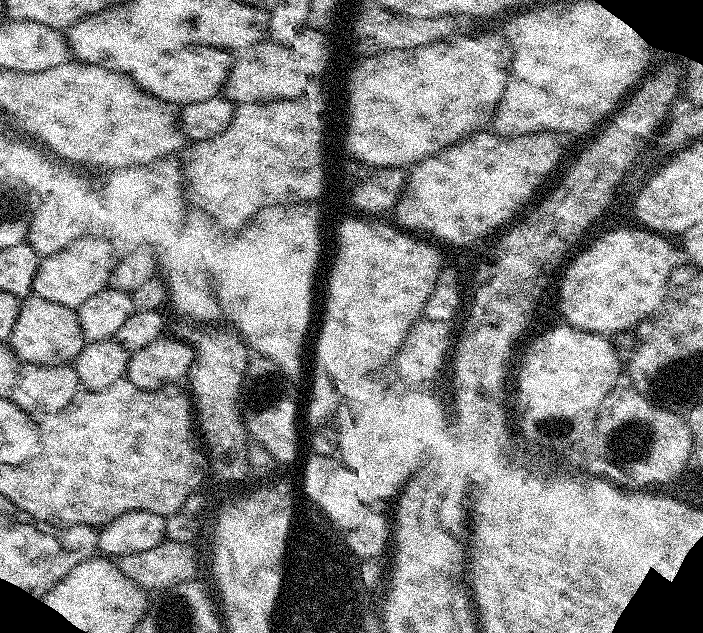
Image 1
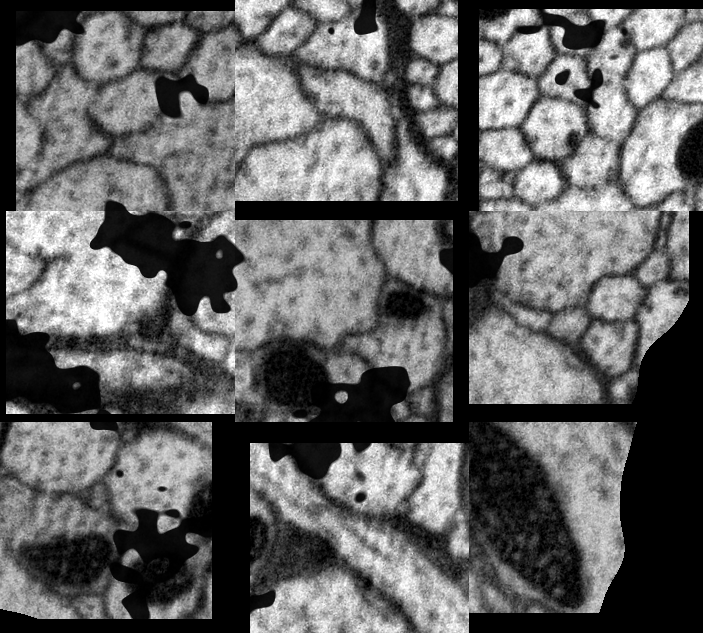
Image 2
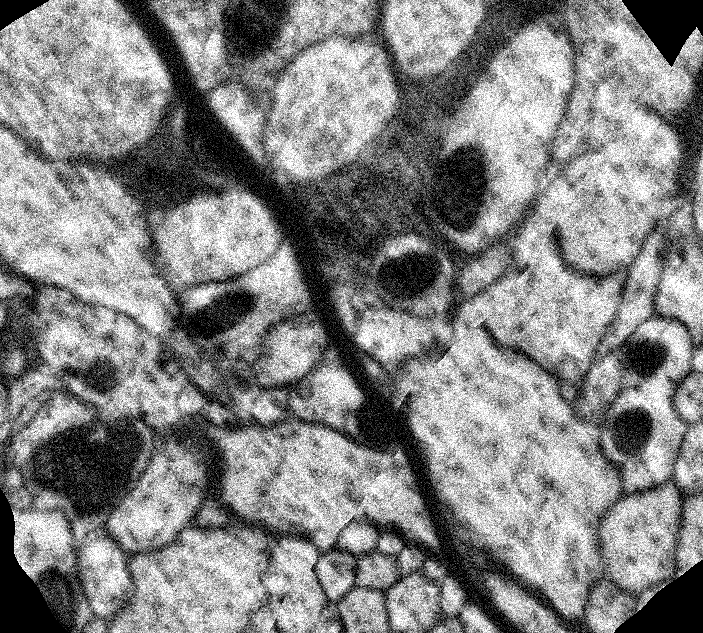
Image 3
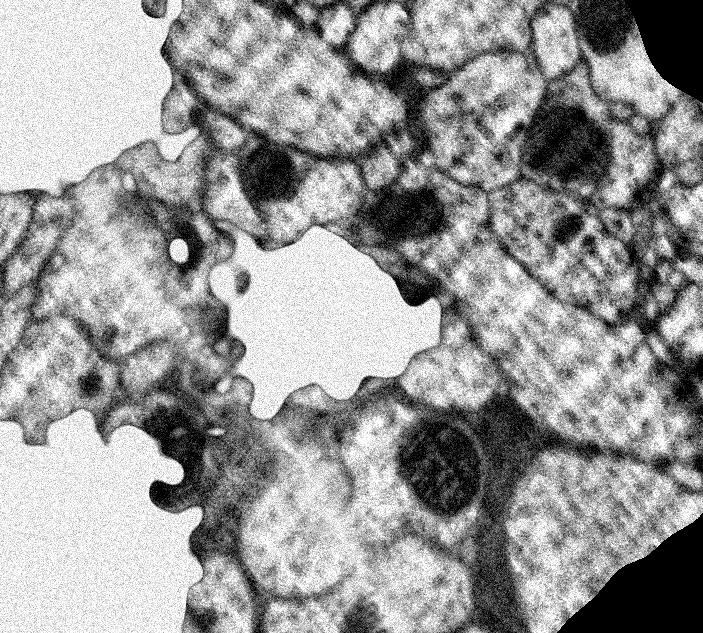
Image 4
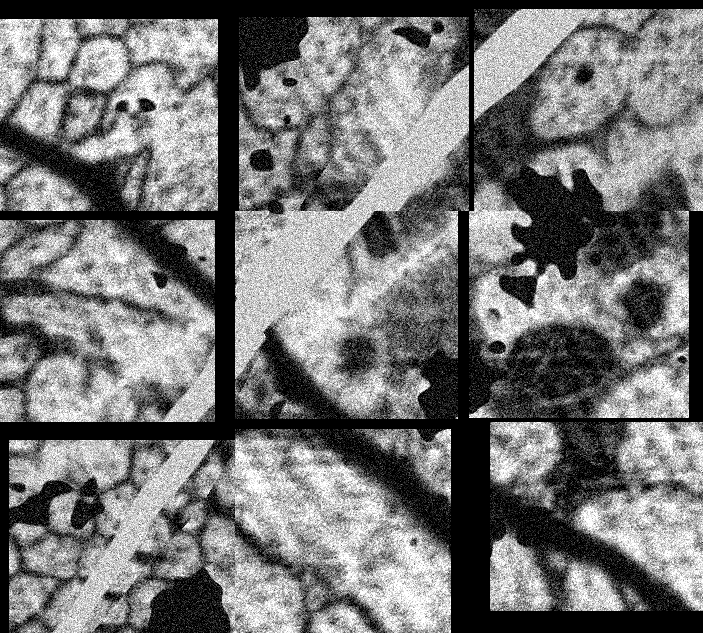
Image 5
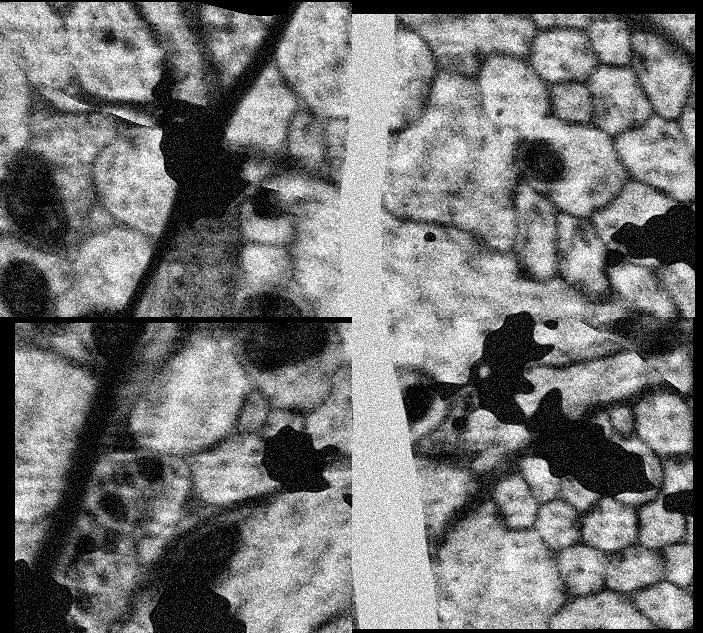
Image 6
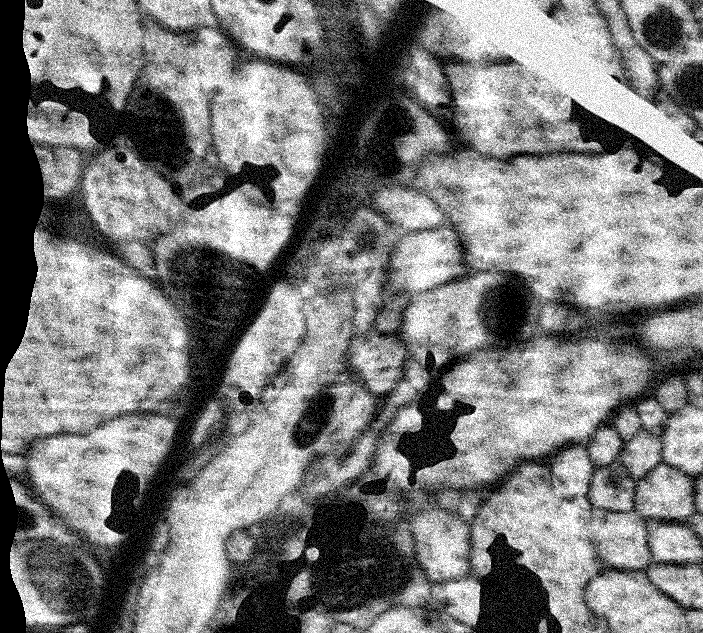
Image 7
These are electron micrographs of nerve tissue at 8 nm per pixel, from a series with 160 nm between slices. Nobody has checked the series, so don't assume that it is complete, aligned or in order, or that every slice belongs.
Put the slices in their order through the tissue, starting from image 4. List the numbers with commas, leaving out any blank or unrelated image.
4, 3, 7, 5, 6, 2, 1

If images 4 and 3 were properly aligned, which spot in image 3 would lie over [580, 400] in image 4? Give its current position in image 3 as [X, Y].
[79, 206]

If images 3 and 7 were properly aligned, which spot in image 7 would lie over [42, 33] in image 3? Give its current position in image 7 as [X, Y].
[39, 344]

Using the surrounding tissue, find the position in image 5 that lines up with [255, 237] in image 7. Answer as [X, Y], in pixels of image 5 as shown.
[509, 302]

